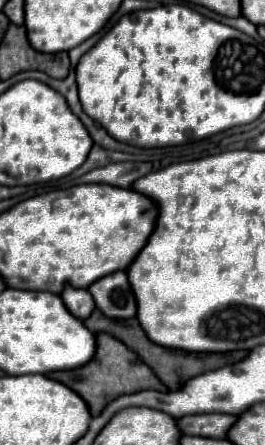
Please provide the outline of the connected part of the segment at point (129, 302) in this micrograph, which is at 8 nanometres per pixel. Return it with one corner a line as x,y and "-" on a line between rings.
117,271
89,287
97,309
111,319
131,319
137,315
137,299
129,285
127,273

